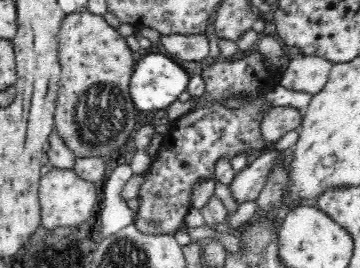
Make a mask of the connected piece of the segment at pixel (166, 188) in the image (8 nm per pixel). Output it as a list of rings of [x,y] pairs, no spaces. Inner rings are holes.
[[[259,50],[239,59],[223,59],[219,57],[206,68],[203,68],[203,81],[205,82],[205,91],[201,96],[194,97],[196,105],[185,115],[179,116],[170,125],[168,132],[163,134],[163,141],[156,153],[156,158],[151,162],[146,180],[139,188],[139,209],[134,217],[134,224],[141,233],[151,235],[173,235],[184,222],[185,215],[189,213],[191,205],[191,193],[193,185],[199,179],[213,178],[215,163],[221,157],[231,159],[239,153],[245,151],[255,151],[259,153],[265,147],[265,138],[261,134],[262,117],[269,111],[269,105],[265,104],[265,95],[274,87],[280,84],[276,81],[276,75],[270,71],[265,54]],[[227,97],[240,97],[242,106],[238,108],[225,108],[223,102]],[[151,221],[158,221],[158,224],[152,225]]]

